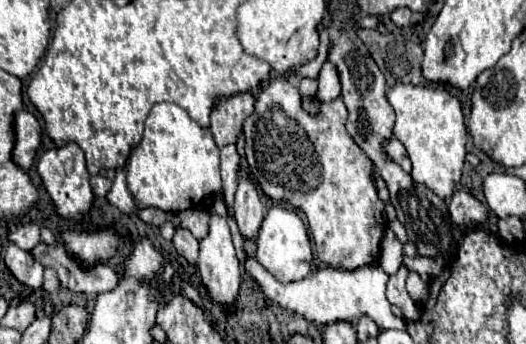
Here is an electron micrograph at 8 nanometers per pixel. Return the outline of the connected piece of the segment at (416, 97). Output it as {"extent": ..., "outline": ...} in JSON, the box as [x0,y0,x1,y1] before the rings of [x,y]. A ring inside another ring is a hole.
{"extent":[386,85,466,201],"outline":[[[394,85],[386,93],[388,103],[396,111],[392,135],[402,141],[412,161],[412,177],[416,183],[426,185],[444,201],[452,197],[462,179],[466,159],[466,125],[460,101],[446,89],[434,85]]]}

